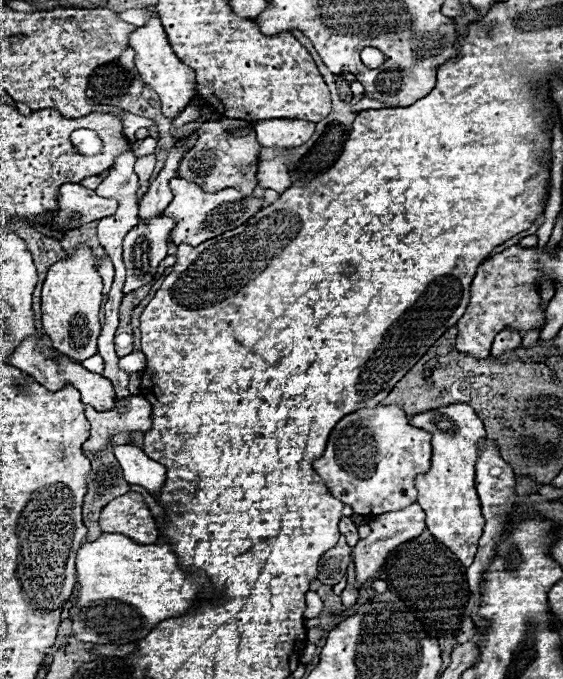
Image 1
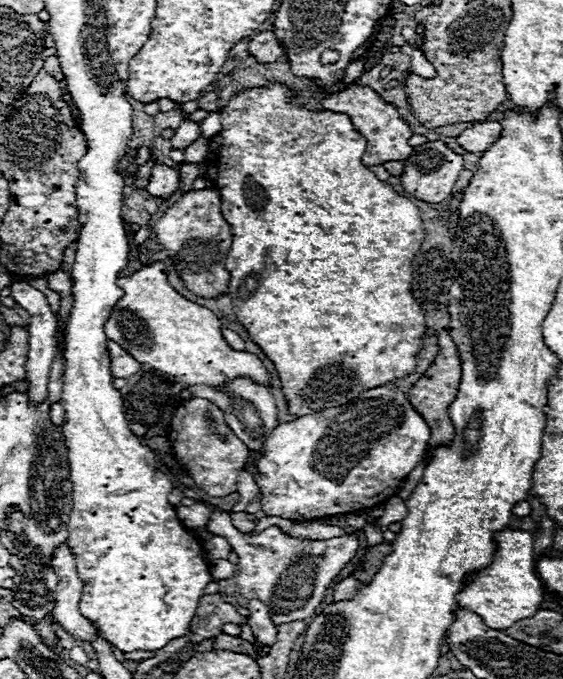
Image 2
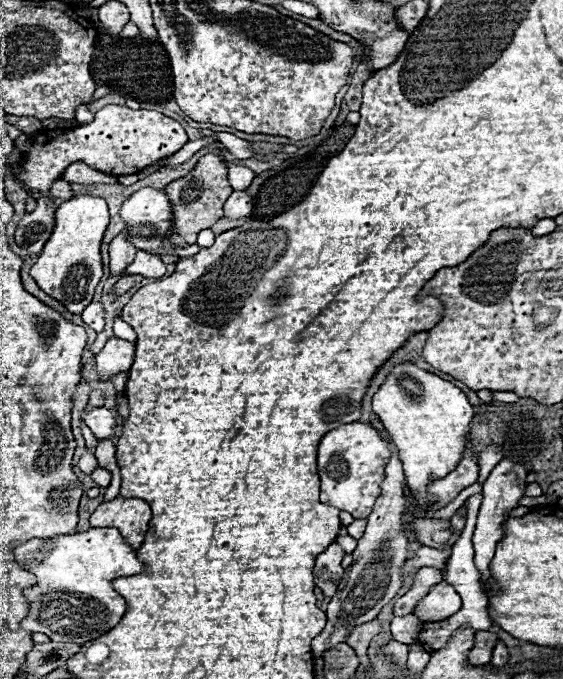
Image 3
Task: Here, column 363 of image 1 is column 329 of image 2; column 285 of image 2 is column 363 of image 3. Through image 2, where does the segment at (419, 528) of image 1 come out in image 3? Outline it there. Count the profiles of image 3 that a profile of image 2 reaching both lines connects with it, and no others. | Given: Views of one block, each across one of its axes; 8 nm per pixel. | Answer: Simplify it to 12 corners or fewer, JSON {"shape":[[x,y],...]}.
{"shape":[[390,446],[382,494],[352,552],[312,654],[346,642],[402,586],[404,474]]}

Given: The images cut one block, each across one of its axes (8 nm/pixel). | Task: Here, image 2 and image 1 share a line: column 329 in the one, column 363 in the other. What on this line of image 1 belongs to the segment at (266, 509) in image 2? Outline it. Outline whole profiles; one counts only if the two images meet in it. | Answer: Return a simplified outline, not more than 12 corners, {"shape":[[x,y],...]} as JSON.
{"shape":[[400,406],[334,426],[314,470],[354,514],[416,502],[432,436]]}

